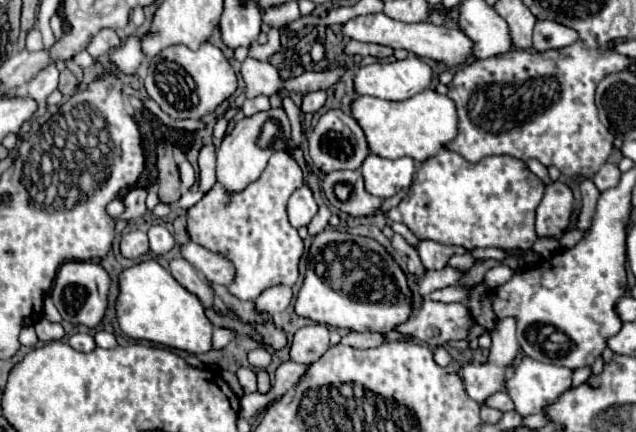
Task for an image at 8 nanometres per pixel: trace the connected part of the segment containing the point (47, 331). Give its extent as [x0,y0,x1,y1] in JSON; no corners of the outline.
[35,317,65,343]

